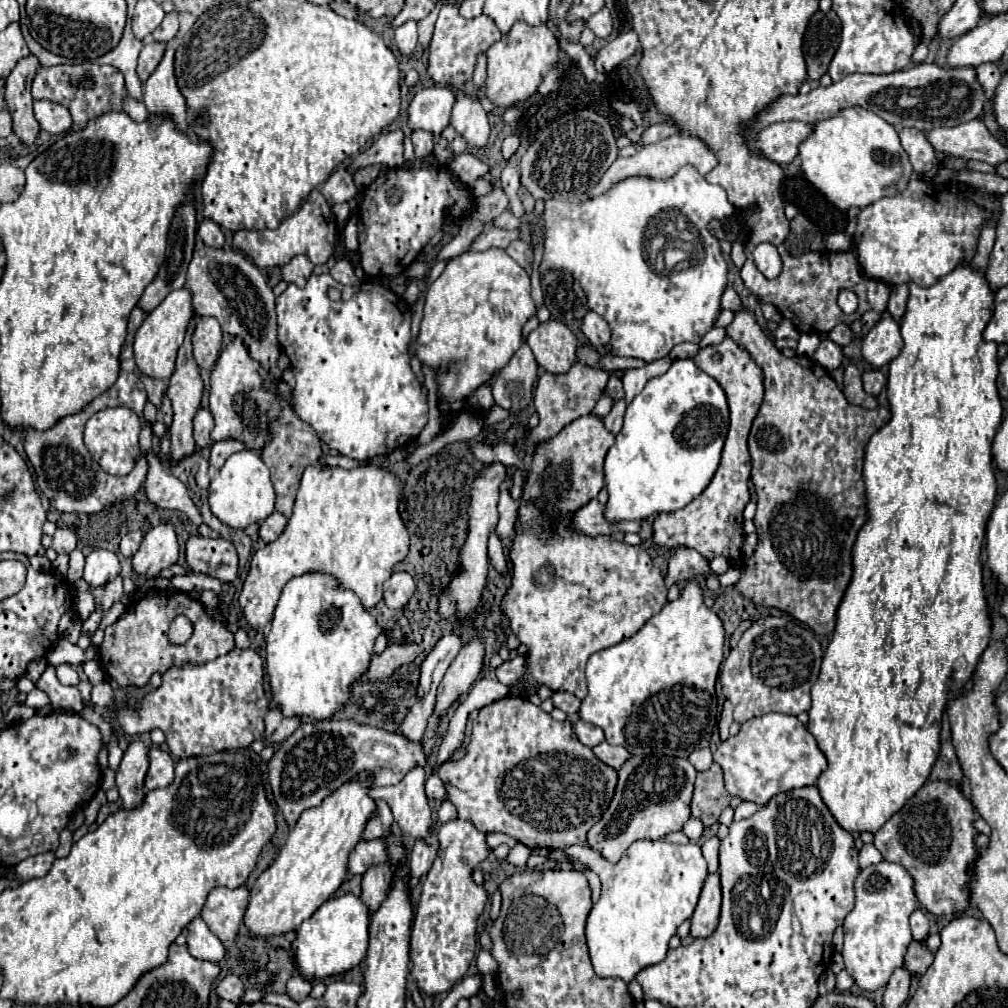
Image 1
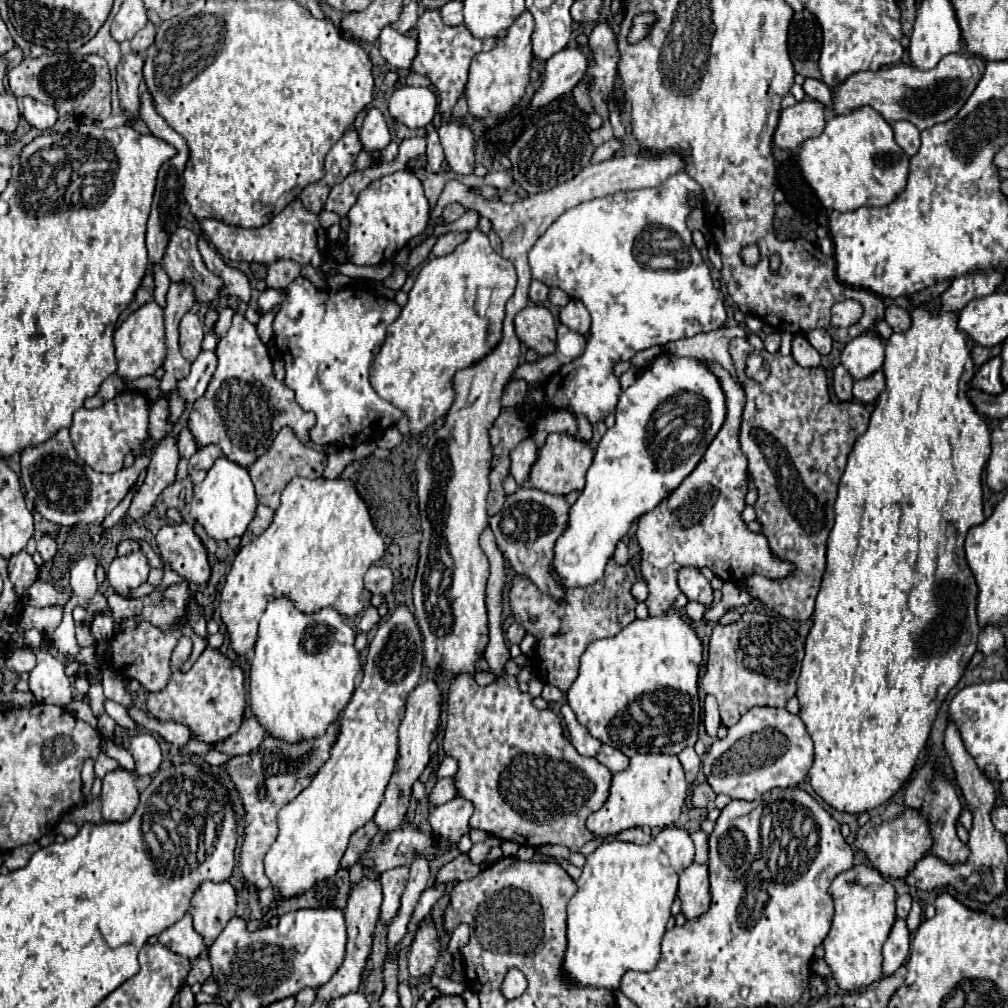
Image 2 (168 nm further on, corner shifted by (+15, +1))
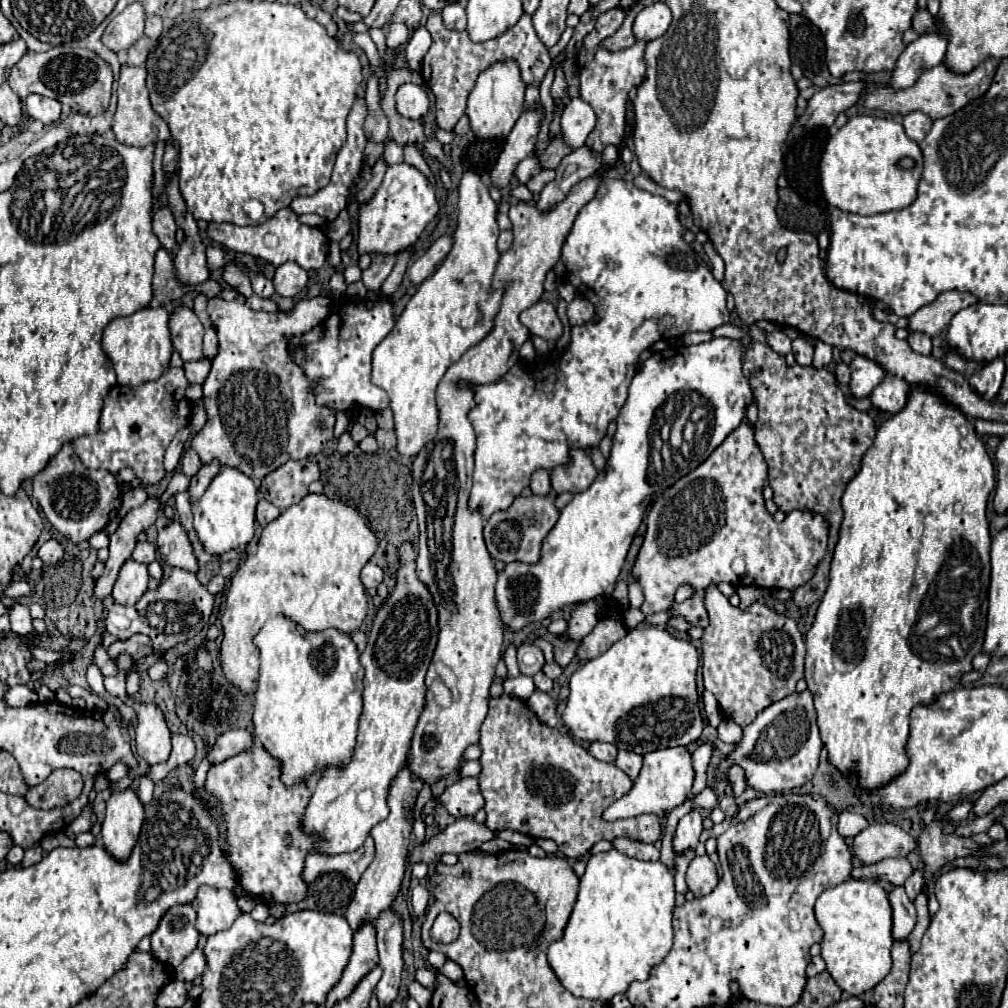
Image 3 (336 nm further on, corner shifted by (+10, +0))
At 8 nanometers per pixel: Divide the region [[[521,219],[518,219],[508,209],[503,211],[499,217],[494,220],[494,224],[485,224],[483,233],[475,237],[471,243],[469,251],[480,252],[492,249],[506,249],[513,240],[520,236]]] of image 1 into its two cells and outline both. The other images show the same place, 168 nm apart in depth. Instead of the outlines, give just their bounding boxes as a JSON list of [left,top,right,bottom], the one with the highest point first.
[[494,209,522,231],[469,224,520,252]]

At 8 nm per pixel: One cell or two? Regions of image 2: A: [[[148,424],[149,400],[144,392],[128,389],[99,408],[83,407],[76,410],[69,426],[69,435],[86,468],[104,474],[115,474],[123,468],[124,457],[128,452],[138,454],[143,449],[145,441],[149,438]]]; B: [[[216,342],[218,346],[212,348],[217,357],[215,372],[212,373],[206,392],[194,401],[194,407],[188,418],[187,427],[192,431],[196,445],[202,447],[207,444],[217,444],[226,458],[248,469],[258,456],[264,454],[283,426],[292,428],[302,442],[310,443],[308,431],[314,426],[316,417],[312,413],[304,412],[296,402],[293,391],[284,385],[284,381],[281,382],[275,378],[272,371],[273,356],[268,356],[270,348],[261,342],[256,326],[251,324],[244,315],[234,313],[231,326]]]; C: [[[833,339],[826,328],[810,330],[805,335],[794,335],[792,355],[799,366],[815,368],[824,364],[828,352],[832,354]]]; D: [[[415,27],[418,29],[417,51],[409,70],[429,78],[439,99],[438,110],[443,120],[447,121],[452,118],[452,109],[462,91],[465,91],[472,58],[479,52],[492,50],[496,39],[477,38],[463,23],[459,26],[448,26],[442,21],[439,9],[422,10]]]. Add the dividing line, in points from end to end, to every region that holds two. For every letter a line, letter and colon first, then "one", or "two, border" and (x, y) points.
A: one
B: one
C: two, border (805, 335), (804, 337), (825, 356)
D: one

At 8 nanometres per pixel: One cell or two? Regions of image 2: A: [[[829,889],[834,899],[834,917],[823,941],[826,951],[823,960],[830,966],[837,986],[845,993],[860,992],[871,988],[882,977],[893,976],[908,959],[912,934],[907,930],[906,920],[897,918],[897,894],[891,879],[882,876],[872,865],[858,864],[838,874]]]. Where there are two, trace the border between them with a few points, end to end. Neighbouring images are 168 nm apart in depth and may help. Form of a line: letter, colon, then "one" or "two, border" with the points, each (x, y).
A: two, border (896, 916), (882, 946), (881, 971), (883, 976)

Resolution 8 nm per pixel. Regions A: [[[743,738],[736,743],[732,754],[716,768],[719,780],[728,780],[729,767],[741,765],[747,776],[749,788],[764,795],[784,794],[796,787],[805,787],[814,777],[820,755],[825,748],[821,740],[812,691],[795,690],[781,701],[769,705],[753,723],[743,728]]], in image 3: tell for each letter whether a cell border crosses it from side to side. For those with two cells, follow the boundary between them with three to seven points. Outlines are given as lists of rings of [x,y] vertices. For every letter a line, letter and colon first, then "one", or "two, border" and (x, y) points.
A: one

